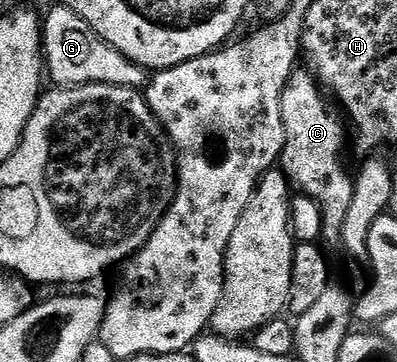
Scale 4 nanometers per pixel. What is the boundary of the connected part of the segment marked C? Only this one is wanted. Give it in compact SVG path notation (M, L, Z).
M308 71L300 72L293 72L292 80L282 91L284 150L280 153L278 165L299 192L312 197L320 205L324 216L323 240L336 243L342 235L342 223L350 206L353 186L353 178L350 173L348 177L340 158L344 145L346 149L346 121L341 110L330 104L315 76Z

